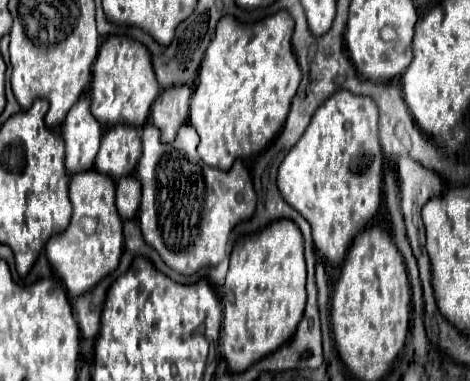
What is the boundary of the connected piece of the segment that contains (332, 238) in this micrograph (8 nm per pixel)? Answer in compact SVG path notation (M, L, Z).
M333 94L317 108L305 134L281 162L277 186L281 196L311 224L315 248L333 264L341 264L355 234L369 226L377 214L381 202L381 180L383 156L377 134L377 106L371 102L371 98L355 94Z

